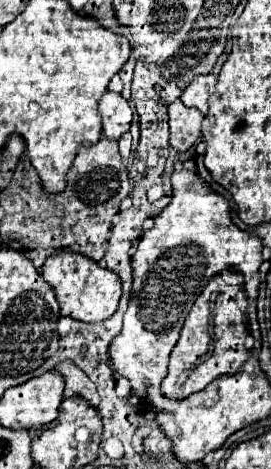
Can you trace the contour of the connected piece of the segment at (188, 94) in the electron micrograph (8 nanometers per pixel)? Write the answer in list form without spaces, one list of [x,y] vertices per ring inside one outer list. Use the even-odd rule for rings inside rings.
[[[198,75],[192,79],[192,83],[182,93],[182,103],[186,107],[196,107],[204,115],[208,113],[208,97],[214,93],[216,77],[214,75]]]

